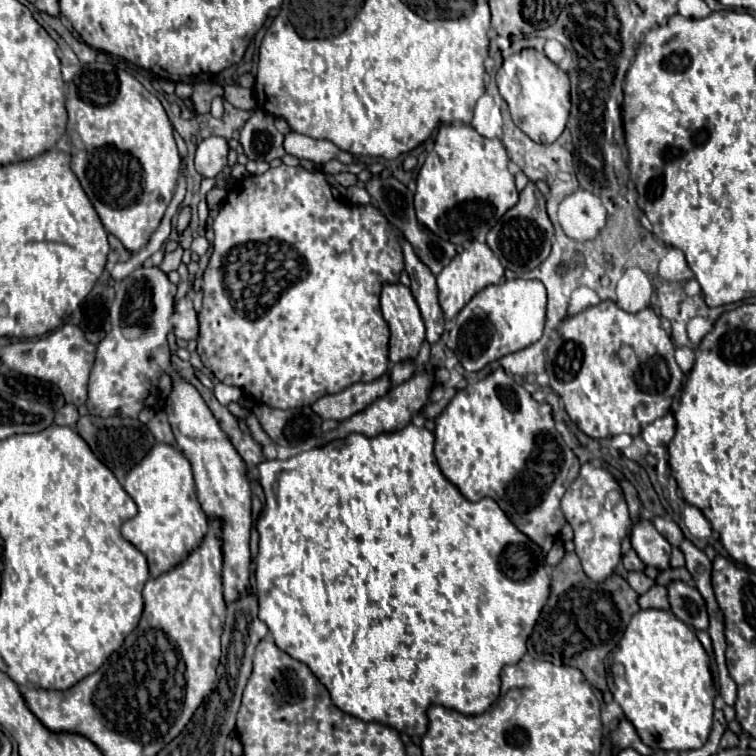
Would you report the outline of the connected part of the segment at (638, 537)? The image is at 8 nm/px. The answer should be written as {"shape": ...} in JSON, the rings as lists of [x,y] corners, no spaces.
{"shape":[[[639,520],[631,526],[631,544],[637,556],[657,570],[671,568],[671,544],[655,530],[649,520]]]}

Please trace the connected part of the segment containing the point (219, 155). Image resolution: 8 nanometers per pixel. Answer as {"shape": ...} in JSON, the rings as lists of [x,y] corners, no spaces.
{"shape":[[[209,136],[197,146],[195,152],[195,170],[203,178],[215,178],[227,166],[227,140],[219,140],[219,136]]]}

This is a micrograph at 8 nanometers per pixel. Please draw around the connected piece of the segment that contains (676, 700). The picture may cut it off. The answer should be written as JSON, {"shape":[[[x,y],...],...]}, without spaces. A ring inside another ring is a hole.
{"shape":[[[639,610],[619,642],[619,650],[611,660],[611,676],[615,682],[613,696],[623,708],[627,720],[637,728],[639,738],[653,750],[693,750],[707,742],[713,724],[713,698],[717,694],[709,656],[697,634],[667,610]]]}

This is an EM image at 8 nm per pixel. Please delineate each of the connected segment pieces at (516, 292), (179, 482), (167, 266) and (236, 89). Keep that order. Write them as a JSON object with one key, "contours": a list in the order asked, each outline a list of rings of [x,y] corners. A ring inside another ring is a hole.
{"contours":[[[[505,280],[475,294],[449,326],[449,348],[453,348],[465,370],[477,372],[495,358],[535,344],[545,326],[545,286],[541,280]]],[[[155,444],[155,448],[151,448],[151,452],[127,474],[125,492],[135,500],[139,512],[121,526],[121,534],[143,552],[149,562],[151,578],[173,570],[203,542],[209,520],[195,496],[191,464],[175,446]]],[[[179,246],[175,252],[171,252],[171,254],[165,254],[165,258],[163,258],[163,264],[161,264],[163,272],[171,272],[171,270],[175,270],[175,268],[181,264],[181,254],[183,254],[183,248],[181,248],[181,246]]],[[[231,84],[231,86],[225,88],[225,100],[229,104],[233,104],[235,108],[241,108],[241,110],[251,110],[257,104],[255,96],[253,96],[253,90],[243,88],[239,84]]]]}

